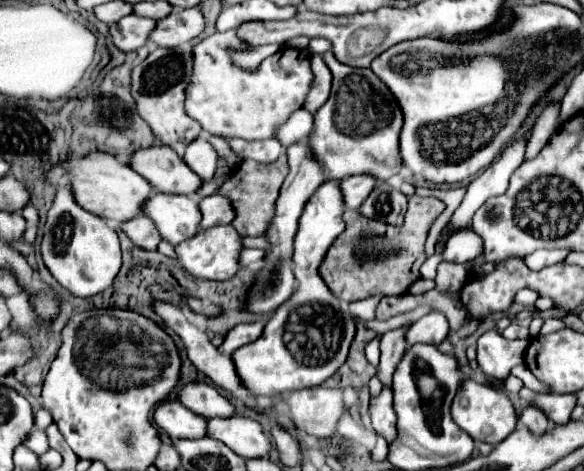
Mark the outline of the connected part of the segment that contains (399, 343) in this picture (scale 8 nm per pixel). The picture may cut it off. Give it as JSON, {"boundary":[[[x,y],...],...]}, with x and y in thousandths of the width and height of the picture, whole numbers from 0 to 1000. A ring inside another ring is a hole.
{"boundary":[[[692,699],[658,707],[654,720],[651,720],[651,741],[654,741],[654,758],[651,758],[651,771],[647,771],[644,800],[654,809],[654,817],[671,822],[671,792],[678,788],[678,775],[685,771],[685,762],[695,749]]]}

